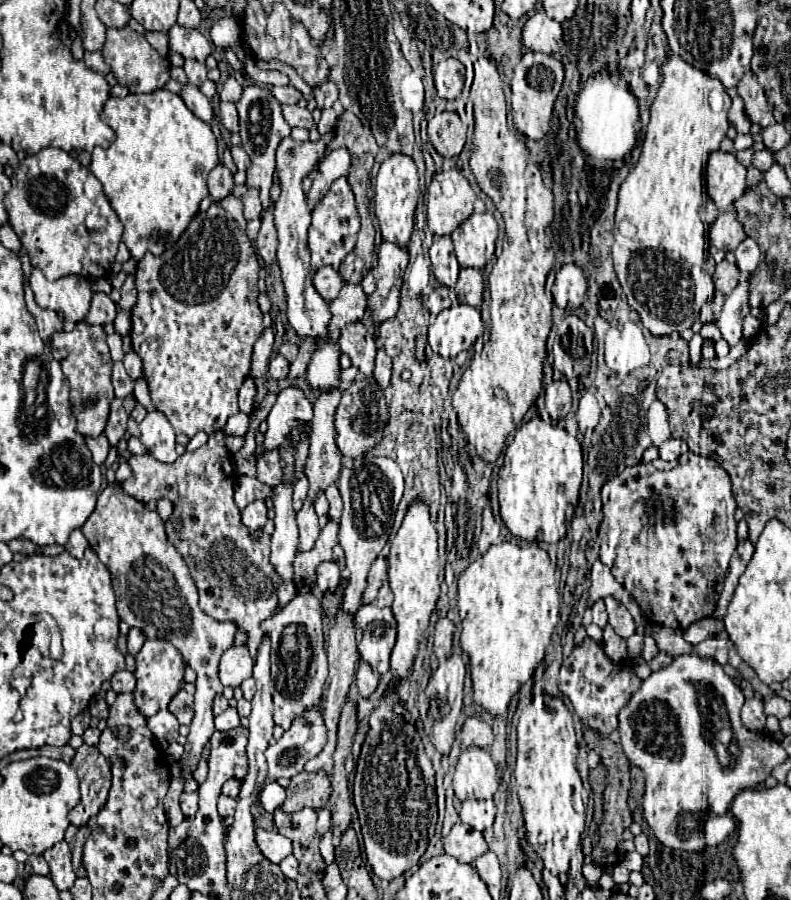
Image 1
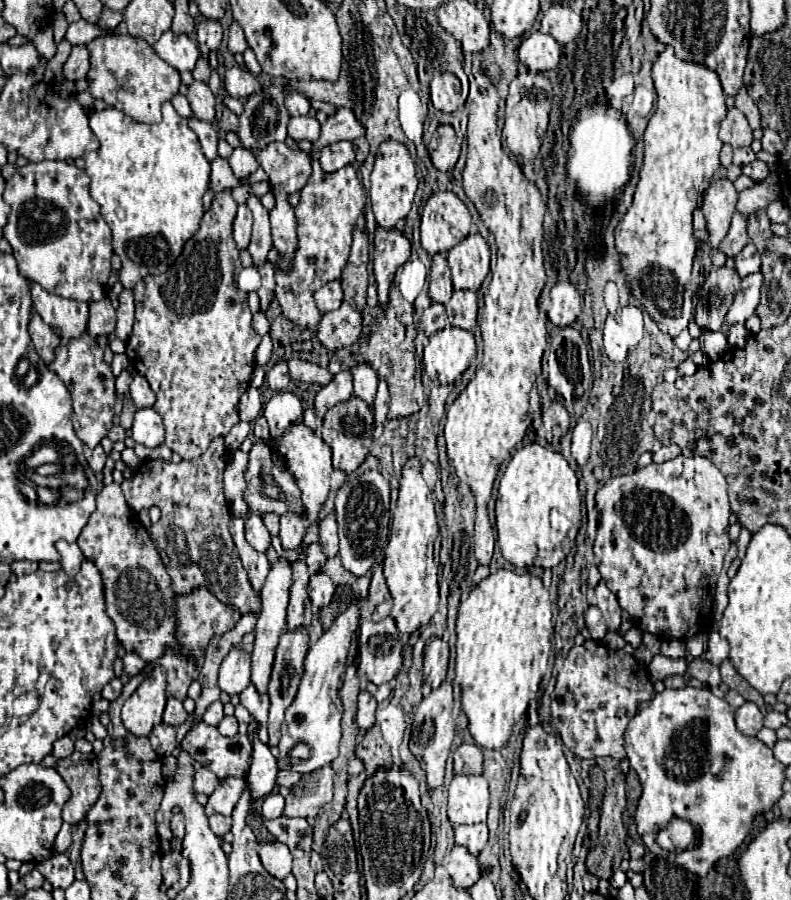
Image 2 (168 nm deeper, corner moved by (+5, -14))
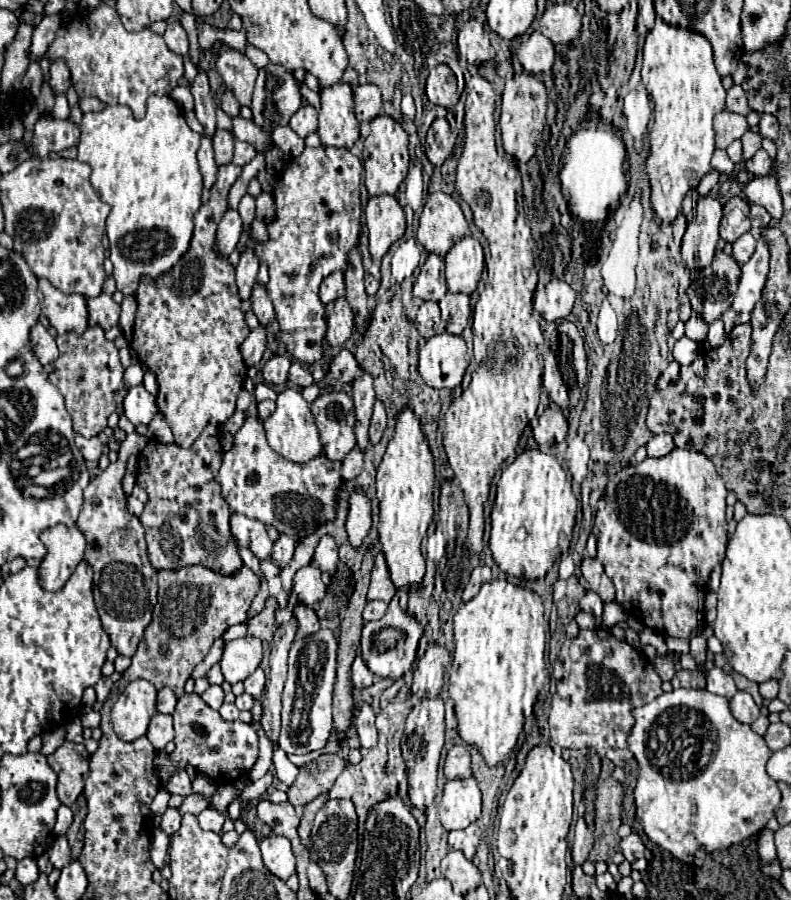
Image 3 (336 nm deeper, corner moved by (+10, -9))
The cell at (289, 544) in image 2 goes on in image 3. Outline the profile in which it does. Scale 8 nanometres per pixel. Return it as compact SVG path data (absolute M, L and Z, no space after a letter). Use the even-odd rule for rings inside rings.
M280 535L280 539L274 543L274 551L272 551L272 557L270 557L272 563L278 565L280 569L284 569L294 555L294 547L296 547L296 541L292 537Z

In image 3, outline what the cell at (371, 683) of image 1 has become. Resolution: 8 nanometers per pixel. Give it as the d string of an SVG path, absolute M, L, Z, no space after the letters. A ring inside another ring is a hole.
M362 703L362 707L356 713L356 721L354 721L362 747L374 747L378 743L378 729L374 725L374 719L376 719L376 715L374 715L372 707L368 703Z

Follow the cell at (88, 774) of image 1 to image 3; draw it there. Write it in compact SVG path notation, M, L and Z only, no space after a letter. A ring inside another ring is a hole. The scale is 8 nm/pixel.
M62 743L48 757L50 767L58 775L58 799L64 805L72 805L84 789L84 779L88 777L90 753L82 743Z

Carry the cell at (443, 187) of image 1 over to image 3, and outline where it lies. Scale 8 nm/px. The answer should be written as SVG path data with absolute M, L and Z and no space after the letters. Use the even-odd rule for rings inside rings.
M438 191L428 197L418 225L418 241L428 253L444 257L454 243L470 235L460 205L446 193Z

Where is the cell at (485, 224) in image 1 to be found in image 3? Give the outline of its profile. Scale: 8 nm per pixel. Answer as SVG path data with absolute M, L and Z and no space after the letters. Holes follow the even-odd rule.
M464 237L450 249L444 261L448 291L472 295L484 271L484 253L480 243L474 237Z

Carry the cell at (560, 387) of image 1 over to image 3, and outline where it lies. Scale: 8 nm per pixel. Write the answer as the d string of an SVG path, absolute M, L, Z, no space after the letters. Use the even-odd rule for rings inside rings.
M549 407L538 418L538 426L533 428L533 437L542 451L552 445L564 442L568 432L568 422L562 411Z

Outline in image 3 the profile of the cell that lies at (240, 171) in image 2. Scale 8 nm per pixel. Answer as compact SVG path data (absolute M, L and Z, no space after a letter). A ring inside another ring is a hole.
M236 141L236 147L234 147L234 159L232 159L232 163L234 163L234 165L244 167L244 165L246 165L246 163L250 163L254 157L256 157L256 149L254 149L254 147L250 147L250 143Z

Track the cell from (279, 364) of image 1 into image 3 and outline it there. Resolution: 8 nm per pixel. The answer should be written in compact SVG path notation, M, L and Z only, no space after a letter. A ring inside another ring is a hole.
M276 355L272 359L266 361L266 365L262 367L262 377L264 383L270 387L276 385L284 385L288 381L288 369L290 369L290 357L288 355Z

